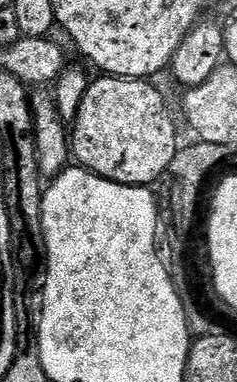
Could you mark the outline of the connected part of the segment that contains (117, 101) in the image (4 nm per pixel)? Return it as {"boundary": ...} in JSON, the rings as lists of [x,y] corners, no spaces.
{"boundary":[[[107,74],[93,79],[86,90],[86,98],[82,98],[82,106],[78,106],[76,119],[70,124],[70,152],[75,163],[87,168],[96,176],[112,180],[115,184],[135,184],[152,186],[160,179],[160,175],[174,162],[178,151],[176,144],[176,124],[168,113],[168,104],[158,89],[144,78],[125,78]]]}

